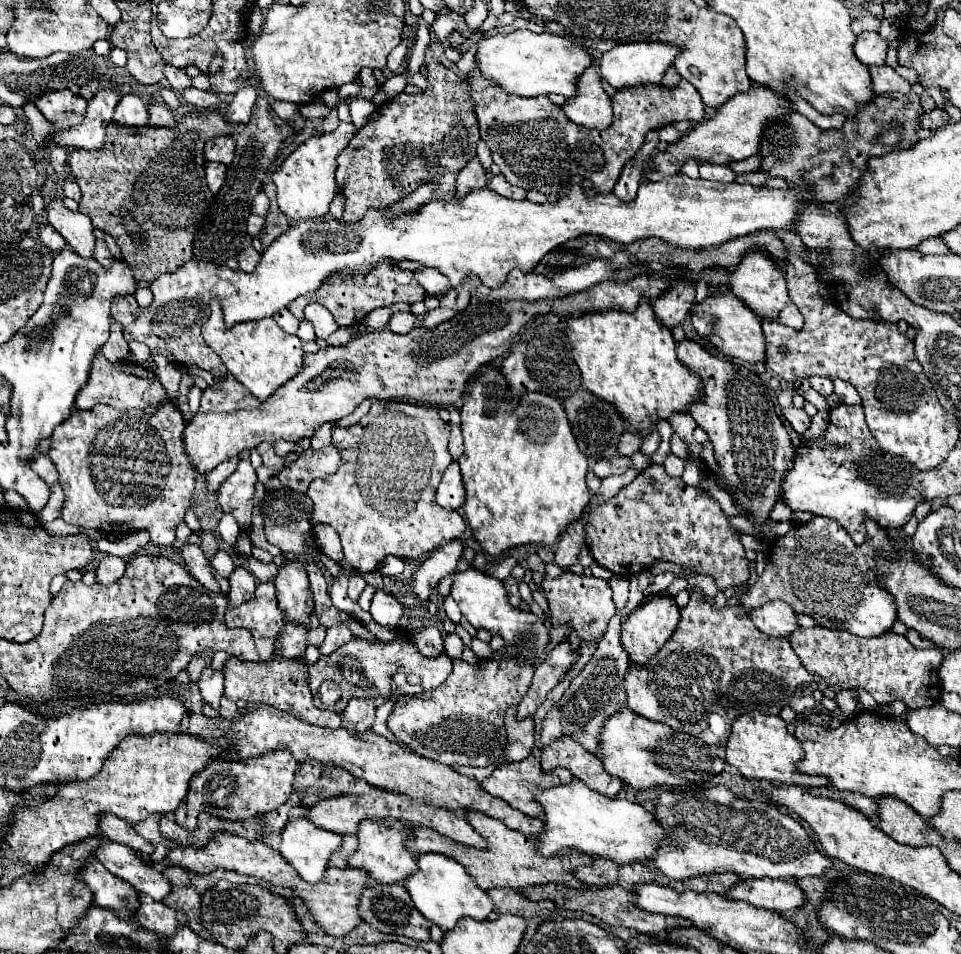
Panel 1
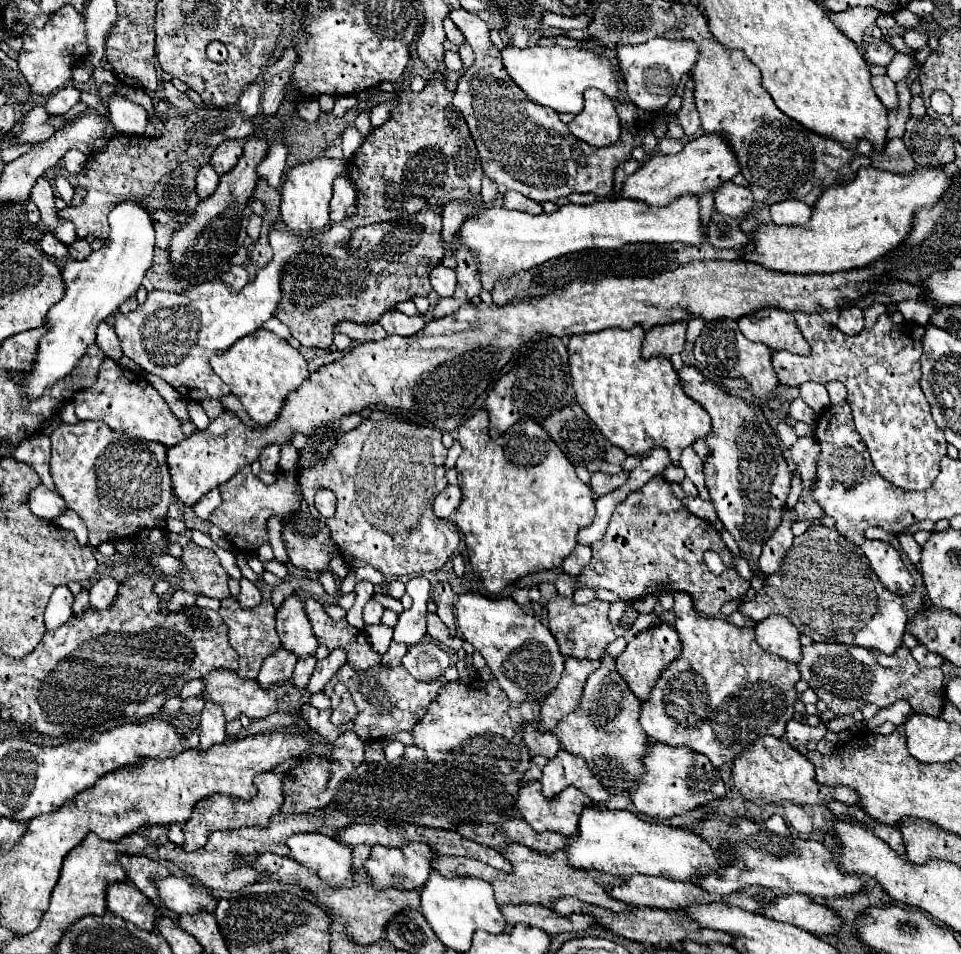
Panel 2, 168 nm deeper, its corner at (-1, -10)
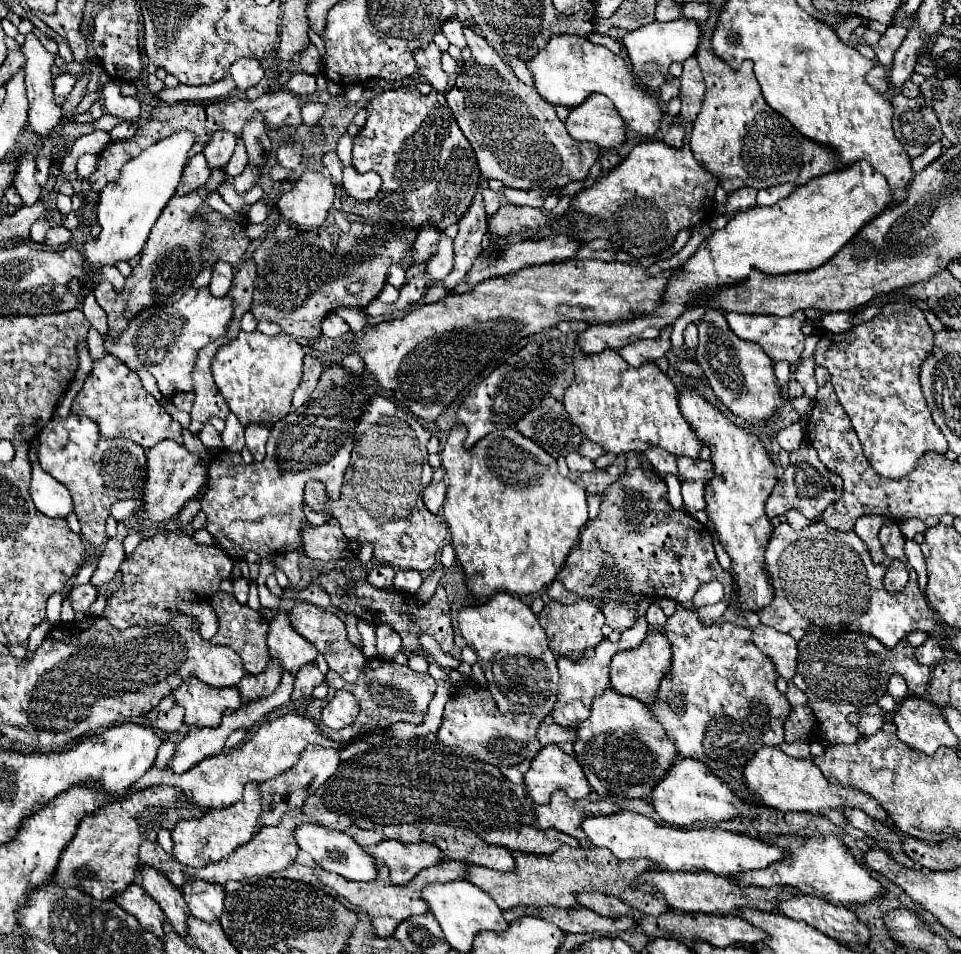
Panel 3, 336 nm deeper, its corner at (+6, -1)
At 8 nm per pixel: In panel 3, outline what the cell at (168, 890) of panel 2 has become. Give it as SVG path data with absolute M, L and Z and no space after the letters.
M194 881L184 885L184 899L190 907L190 913L206 923L216 921L224 911L224 885Z

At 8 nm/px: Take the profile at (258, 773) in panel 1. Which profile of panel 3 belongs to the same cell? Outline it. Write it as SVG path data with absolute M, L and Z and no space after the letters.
M248 785L244 791L244 799L230 805L224 811L208 811L202 819L190 819L190 821L180 821L176 829L172 831L172 841L174 841L174 857L178 863L186 867L206 867L208 863L220 861L222 857L230 855L236 847L248 843L252 835L258 831L256 829L256 819L260 817L260 795L256 795L258 785Z

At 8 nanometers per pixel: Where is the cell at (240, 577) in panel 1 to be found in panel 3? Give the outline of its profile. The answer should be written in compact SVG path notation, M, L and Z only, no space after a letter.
M244 577L234 579L234 597L238 599L238 603L246 603L248 601L248 581Z

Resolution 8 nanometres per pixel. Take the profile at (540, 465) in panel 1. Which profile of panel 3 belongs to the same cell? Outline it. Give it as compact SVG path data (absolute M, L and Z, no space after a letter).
M458 425L452 429L440 453L448 483L442 513L452 535L456 557L464 569L466 589L476 597L492 597L498 591L534 595L556 579L568 553L580 545L580 531L588 521L586 491L570 479L560 477L556 461L530 439L522 439L514 429L492 431L472 449L464 449L462 445L466 435L465 427Z

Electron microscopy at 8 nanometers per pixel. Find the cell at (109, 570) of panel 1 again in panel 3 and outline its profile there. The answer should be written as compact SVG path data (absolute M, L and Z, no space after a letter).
M90 583L72 587L72 591L70 591L70 603L72 603L74 611L82 611L84 613L94 601L96 601L96 587L92 587Z

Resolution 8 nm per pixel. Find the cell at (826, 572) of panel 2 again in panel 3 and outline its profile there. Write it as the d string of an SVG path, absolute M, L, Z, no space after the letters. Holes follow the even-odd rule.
M784 521L784 523L780 523L780 525L778 525L778 527L774 529L774 533L772 533L772 539L770 539L770 543L768 543L768 549L766 549L766 569L768 569L768 573L770 573L770 579L772 579L772 585L774 585L774 601L772 601L772 603L770 603L768 607L764 607L762 611L758 611L758 617L760 617L760 621L762 621L764 625L770 625L770 627L774 627L776 631L782 631L782 633L790 633L790 631L792 631L792 629L796 629L796 627L800 627L800 629L804 629L804 631L824 631L824 629L826 629L826 631L836 631L836 633L838 633L838 631L862 631L862 633L868 633L868 635L872 635L872 637L876 637L876 639L878 639L878 641L880 641L882 645L886 645L886 647L896 647L896 643L898 643L900 639L904 639L904 637L906 637L908 633L912 633L912 631L924 631L924 633L932 633L932 631L934 631L934 627L938 625L938 615L936 615L936 613L934 613L934 611L930 609L930 605L928 605L928 601L926 601L926 597L924 597L924 595L920 593L920 589L918 589L918 585L916 585L916 571L914 571L914 569L912 569L912 567L908 565L908 559L906 559L906 553L904 553L904 543L906 543L906 537L904 537L904 535L900 533L900 527L898 527L898 523L888 523L888 525L882 525L882 528L879 532L879 539L883 546L884 553L886 553L886 559L884 559L884 563L882 563L882 565L874 565L874 563L870 561L870 553L868 553L868 547L866 547L866 543L864 543L864 541L862 541L862 539L860 539L860 537L858 537L858 535L856 535L854 531L848 531L848 533L842 533L842 531L832 531L830 527L826 527L826 525L824 525L824 523L820 523L820 521L816 521L816 523L812 523L812 525L808 525L808 527L804 527L802 531L794 531L794 529L792 529L792 527L790 527L790 525L786 523L786 521ZM894 559L898 559L898 561L902 561L902 563L906 565L906 569L912 569L912 571L910 571L910 581L908 581L908 585L906 585L906 587L904 587L902 591L898 591L898 593L888 593L888 591L884 589L884 583L882 583L882 581L884 581L884 575L886 575L886 569L890 567L890 563L892 563Z

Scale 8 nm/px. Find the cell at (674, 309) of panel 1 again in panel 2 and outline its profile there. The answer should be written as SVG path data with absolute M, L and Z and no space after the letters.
M687 322L653 326L651 330L647 330L643 342L643 358L651 358L655 354L671 356L675 352L681 352L685 344L685 332L687 332Z

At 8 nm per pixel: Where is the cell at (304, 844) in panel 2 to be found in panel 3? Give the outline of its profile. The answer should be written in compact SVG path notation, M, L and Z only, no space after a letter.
M300 825L294 831L294 837L298 841L298 847L302 851L310 853L312 859L326 871L332 871L350 881L374 881L378 877L376 859L372 855L368 855L350 835L346 835L342 831L320 827L320 825Z

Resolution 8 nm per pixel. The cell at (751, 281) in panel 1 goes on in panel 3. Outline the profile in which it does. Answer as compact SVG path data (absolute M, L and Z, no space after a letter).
M804 311L792 313L788 317L774 317L774 315L740 315L740 313L726 313L726 321L730 325L730 329L744 341L752 341L758 343L764 353L768 353L768 357L772 361L788 361L788 363L796 363L800 359L800 353L804 351L804 335L800 331L802 323L804 323L806 315Z

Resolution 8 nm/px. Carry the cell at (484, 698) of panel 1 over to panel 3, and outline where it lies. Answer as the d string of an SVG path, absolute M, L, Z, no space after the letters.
M466 685L458 691L458 695L448 699L442 725L438 729L438 741L450 747L460 747L472 757L484 759L486 763L492 763L496 767L510 767L532 759L542 749L536 737L538 727L540 721L532 715L502 715L500 711L496 711L488 689Z

